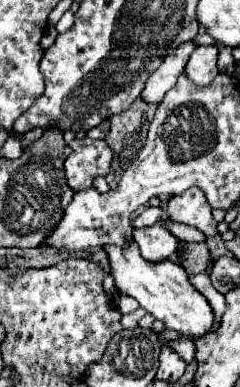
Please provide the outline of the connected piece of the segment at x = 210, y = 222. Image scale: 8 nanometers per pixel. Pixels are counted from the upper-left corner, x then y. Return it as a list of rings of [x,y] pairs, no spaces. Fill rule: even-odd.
[[[189,188],[181,196],[173,196],[169,200],[167,216],[175,222],[183,222],[187,226],[201,230],[205,236],[217,234],[217,222],[211,216],[211,206],[205,194],[197,188]]]

